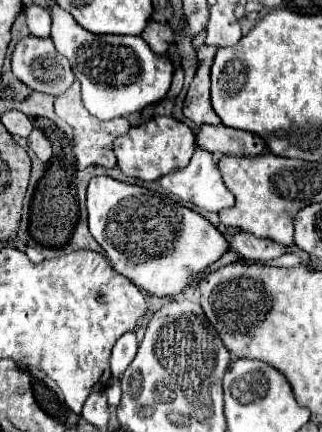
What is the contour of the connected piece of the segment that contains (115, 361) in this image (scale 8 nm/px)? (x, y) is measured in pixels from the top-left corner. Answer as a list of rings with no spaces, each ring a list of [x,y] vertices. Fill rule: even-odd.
[[[130,331],[130,333],[124,333],[118,341],[116,341],[116,345],[114,345],[114,349],[112,349],[112,357],[110,357],[110,371],[112,371],[112,375],[114,377],[120,377],[124,371],[126,371],[126,367],[132,363],[132,359],[136,357],[136,349],[138,349],[138,345],[136,345],[136,335]]]

